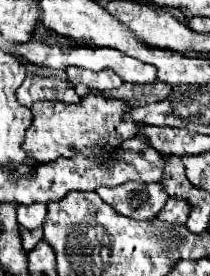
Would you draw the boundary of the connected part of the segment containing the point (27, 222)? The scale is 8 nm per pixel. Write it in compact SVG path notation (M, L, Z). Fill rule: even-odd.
M33 203L33 205L19 205L17 207L17 221L25 229L37 229L43 225L47 215L47 205L43 203Z

